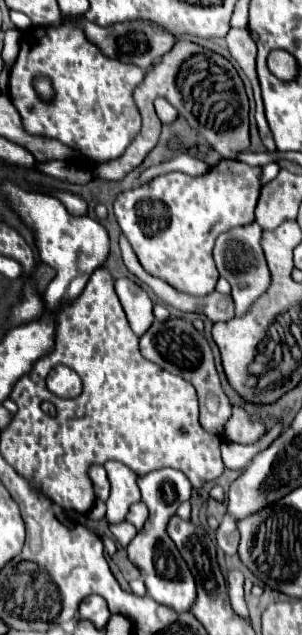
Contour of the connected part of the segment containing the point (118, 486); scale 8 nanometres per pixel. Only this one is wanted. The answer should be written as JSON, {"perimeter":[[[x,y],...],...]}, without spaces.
{"perimeter":[[[108,461],[104,464],[108,479],[110,479],[110,495],[106,501],[107,523],[116,524],[124,521],[132,503],[140,501],[140,489],[136,483],[136,473],[128,469],[124,463]]]}

